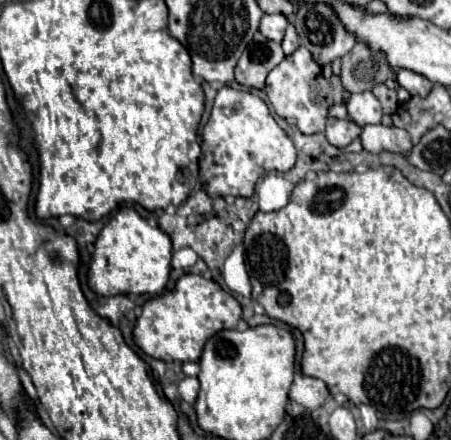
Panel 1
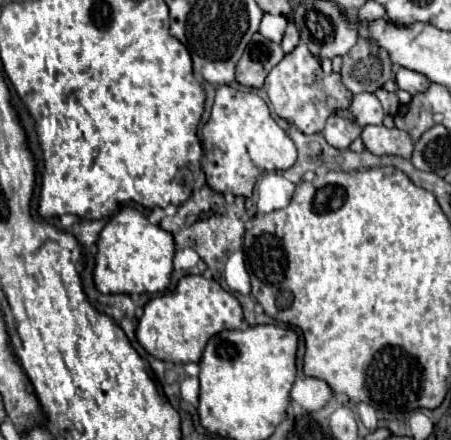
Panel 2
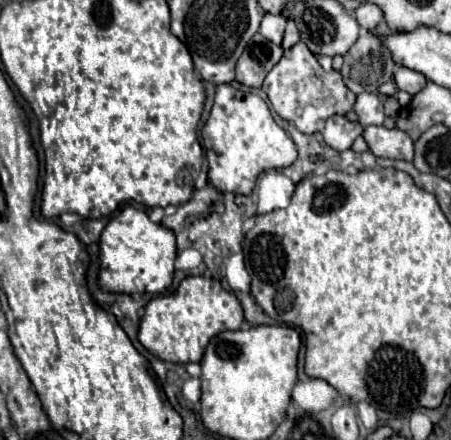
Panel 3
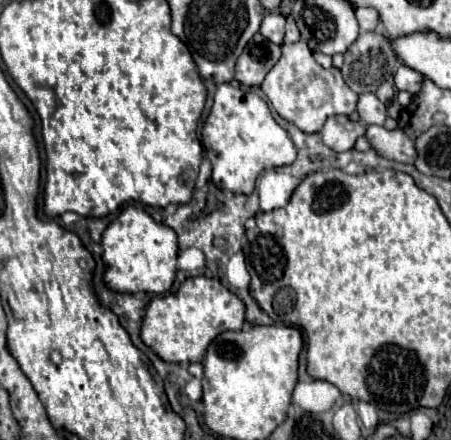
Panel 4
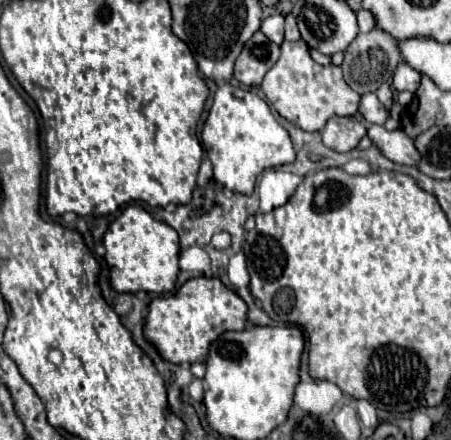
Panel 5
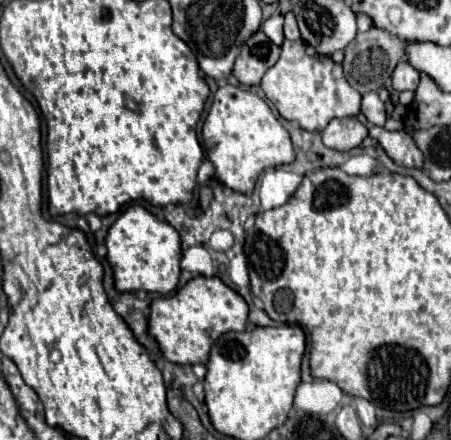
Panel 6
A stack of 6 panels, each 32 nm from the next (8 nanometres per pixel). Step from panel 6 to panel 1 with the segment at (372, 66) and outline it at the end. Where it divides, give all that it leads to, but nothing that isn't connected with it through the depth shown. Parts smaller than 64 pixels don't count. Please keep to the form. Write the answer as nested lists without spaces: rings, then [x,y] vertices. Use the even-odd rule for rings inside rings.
[[[362,40],[342,58],[342,86],[348,92],[372,90],[376,84],[384,84],[392,76],[392,68],[384,52],[374,52]]]

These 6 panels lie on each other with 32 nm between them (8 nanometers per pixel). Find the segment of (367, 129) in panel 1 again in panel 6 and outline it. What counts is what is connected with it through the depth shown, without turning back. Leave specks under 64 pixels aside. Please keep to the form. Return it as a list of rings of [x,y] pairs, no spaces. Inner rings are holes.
[[[380,126],[370,128],[370,136],[386,150],[386,154],[400,166],[406,168],[422,168],[424,166],[424,156],[416,148],[414,140],[404,132],[388,132]]]

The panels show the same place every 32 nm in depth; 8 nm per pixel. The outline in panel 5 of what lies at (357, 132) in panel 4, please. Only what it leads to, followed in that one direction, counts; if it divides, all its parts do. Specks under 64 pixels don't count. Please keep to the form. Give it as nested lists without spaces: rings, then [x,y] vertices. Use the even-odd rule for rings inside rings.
[[[330,118],[320,134],[328,148],[336,152],[350,152],[366,136],[366,126],[356,118]]]

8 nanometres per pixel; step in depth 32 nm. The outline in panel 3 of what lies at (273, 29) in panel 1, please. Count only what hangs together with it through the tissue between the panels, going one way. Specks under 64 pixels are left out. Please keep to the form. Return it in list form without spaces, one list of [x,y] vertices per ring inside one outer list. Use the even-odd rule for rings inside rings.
[[[266,14],[260,24],[260,34],[270,42],[280,44],[284,38],[284,28],[286,28],[286,18],[282,14]]]

